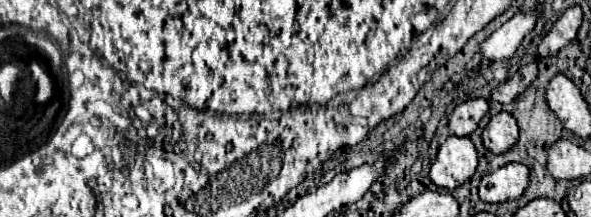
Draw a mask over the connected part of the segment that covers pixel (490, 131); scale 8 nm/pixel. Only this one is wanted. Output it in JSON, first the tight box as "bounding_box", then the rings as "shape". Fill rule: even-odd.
{"bounding_box":[483,113,519,153],"shape":[[[497,113],[495,117],[491,117],[489,125],[483,131],[483,145],[491,151],[491,153],[507,153],[513,143],[517,143],[519,139],[519,127],[517,121],[513,119],[511,113]]]}

